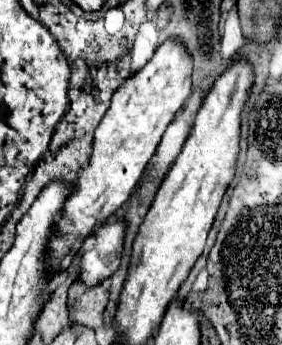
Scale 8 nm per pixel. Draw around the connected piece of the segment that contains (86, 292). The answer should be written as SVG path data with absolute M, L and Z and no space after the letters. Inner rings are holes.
M81 279L69 287L69 319L71 323L81 323L91 329L103 325L103 311L109 299L109 287L99 283L95 287L83 287Z

